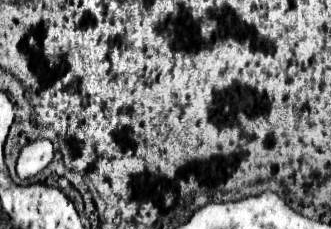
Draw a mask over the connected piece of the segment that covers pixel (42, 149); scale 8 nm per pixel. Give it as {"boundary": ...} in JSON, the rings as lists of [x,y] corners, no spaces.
{"boundary":[[[36,140],[24,146],[20,150],[18,164],[16,164],[18,178],[28,180],[28,178],[38,176],[52,162],[52,158],[54,158],[54,148],[50,140]]]}

